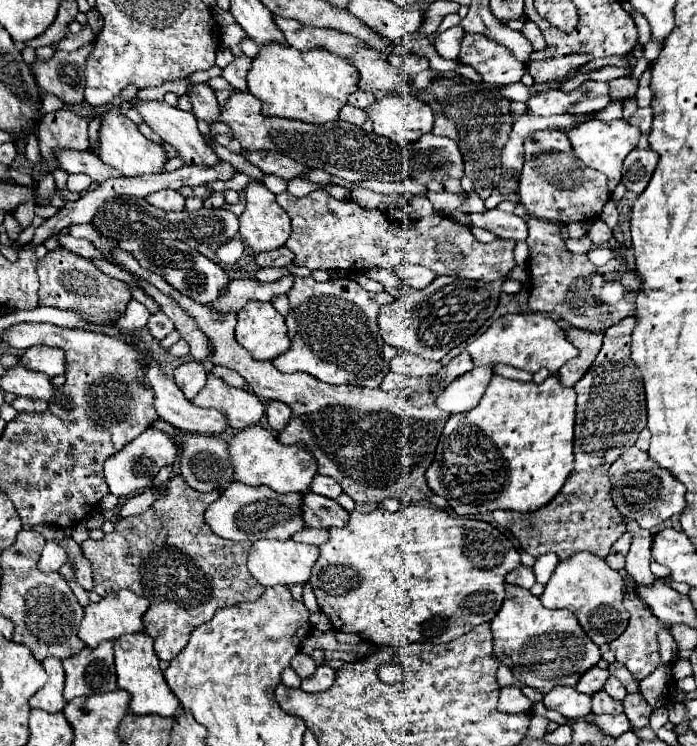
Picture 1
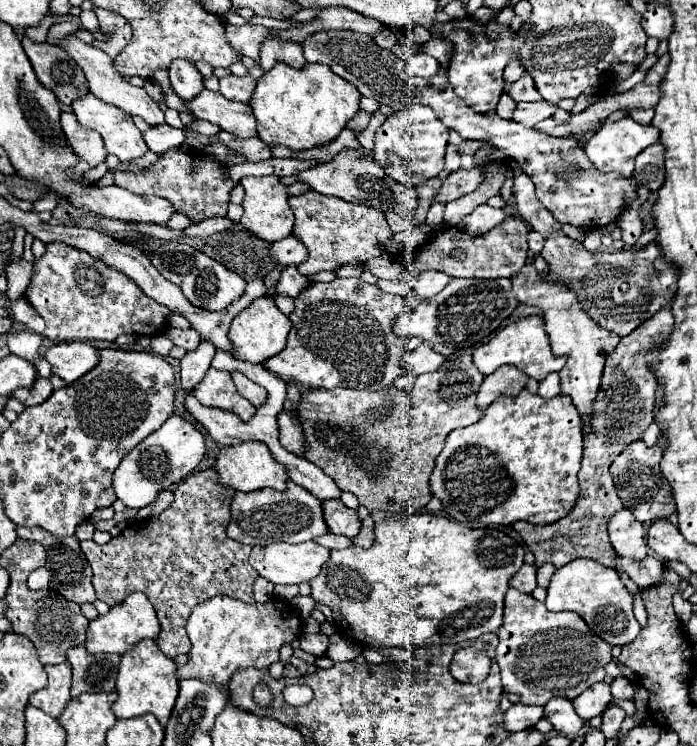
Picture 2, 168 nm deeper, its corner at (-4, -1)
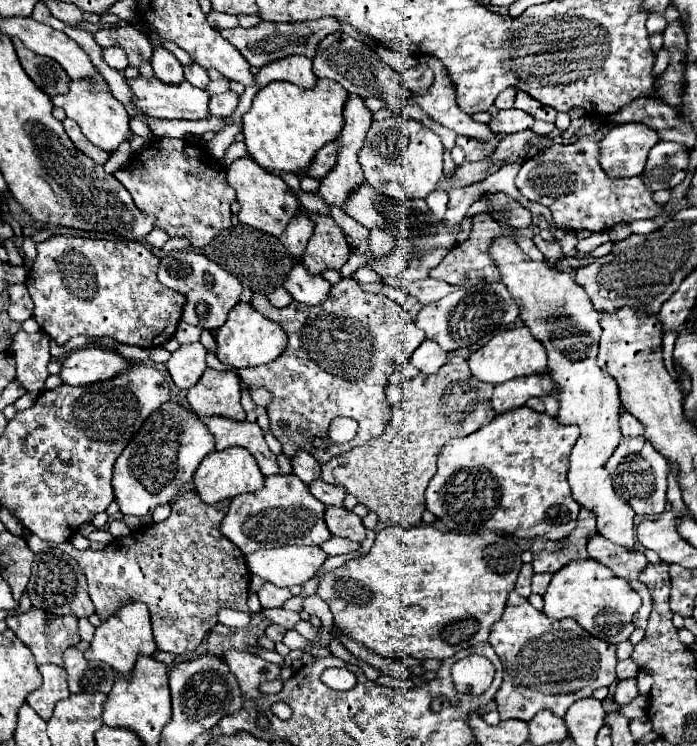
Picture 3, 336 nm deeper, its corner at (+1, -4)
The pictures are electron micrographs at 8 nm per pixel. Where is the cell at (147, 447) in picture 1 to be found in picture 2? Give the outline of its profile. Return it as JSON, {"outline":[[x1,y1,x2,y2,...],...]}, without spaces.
{"outline":[[168,417,166,423,158,431,150,433,144,441,140,441,114,471,114,489,118,499,130,509,148,507,160,491,184,481,200,465,204,453,204,435,184,417]]}

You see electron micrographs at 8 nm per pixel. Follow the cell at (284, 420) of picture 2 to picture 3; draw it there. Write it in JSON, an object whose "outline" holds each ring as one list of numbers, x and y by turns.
{"outline":[[305,450,295,452,295,456,291,458,291,468,293,468,293,474,299,476,305,484,309,484,311,480,317,480,321,472,319,462]]}

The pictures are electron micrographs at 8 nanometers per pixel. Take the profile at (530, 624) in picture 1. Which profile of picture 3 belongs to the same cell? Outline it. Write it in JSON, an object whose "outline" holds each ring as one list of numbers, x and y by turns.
{"outline":[[517,592,509,594,501,620,495,622,493,628,491,628,489,644,493,646,497,656,503,660,503,684,501,684,497,696,495,696,501,720,517,718,517,720,529,722,543,708,549,708,555,716,565,716,567,708,575,700,589,698,597,688,611,686,611,682,617,680,617,676,615,676,617,656,615,656,613,644,597,640,587,630,583,630,573,618,561,618,561,620,547,618,543,612,535,610,527,602,527,598,519,596]]}

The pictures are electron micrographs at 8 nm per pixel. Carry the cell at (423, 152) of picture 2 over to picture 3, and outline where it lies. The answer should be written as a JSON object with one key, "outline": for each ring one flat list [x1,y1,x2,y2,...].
{"outline":[[393,116,383,122,373,122,359,152,359,164,365,180,375,186,375,190,397,200,413,200,427,198,427,194,435,190,435,184,443,176,443,154,441,138,431,128,413,118]]}

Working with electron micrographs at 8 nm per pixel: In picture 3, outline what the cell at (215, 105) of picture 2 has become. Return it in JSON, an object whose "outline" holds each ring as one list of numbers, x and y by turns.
{"outline":[[137,76,127,80,133,96,135,106,155,118,187,118,187,120,201,120,209,118,209,94,201,88,195,88,189,82,183,84,163,84,161,80,153,78,147,80]]}

